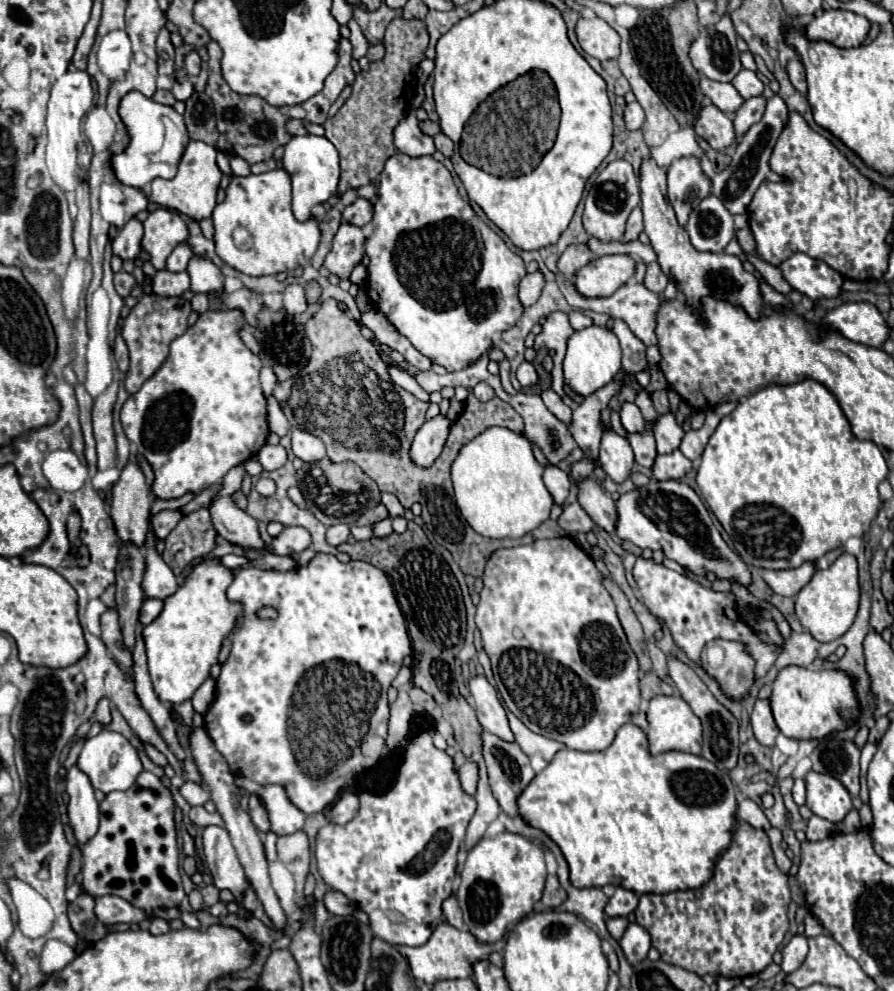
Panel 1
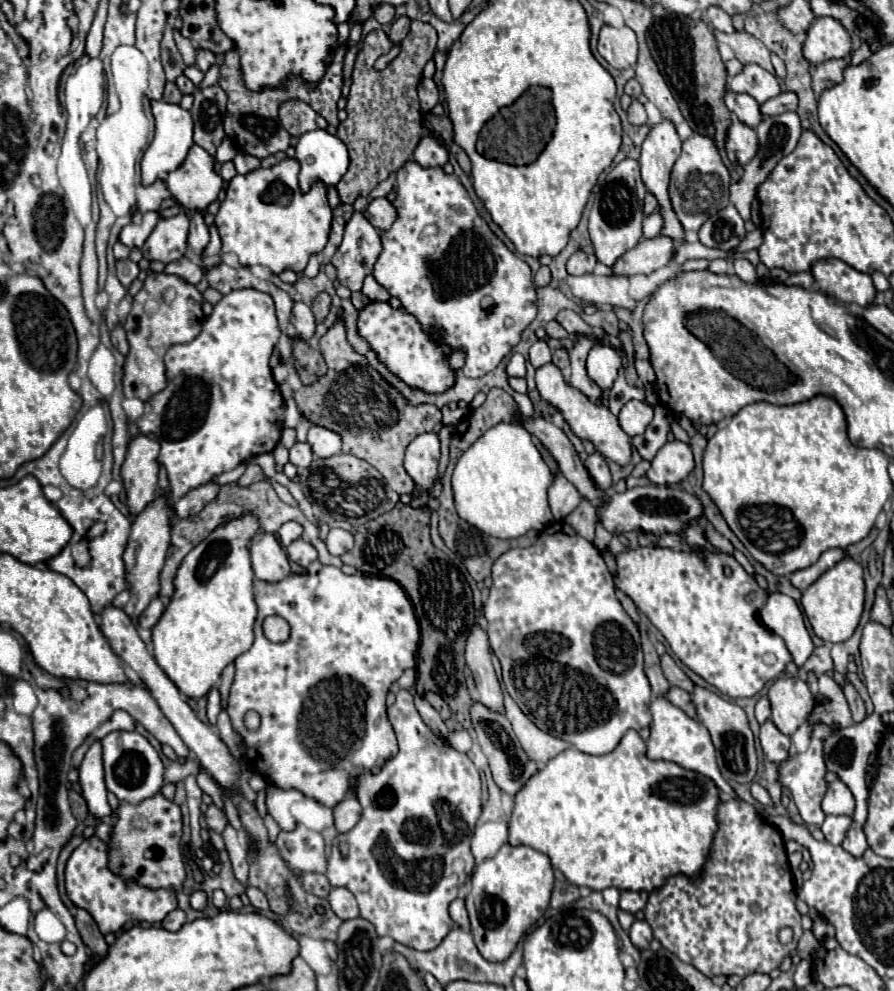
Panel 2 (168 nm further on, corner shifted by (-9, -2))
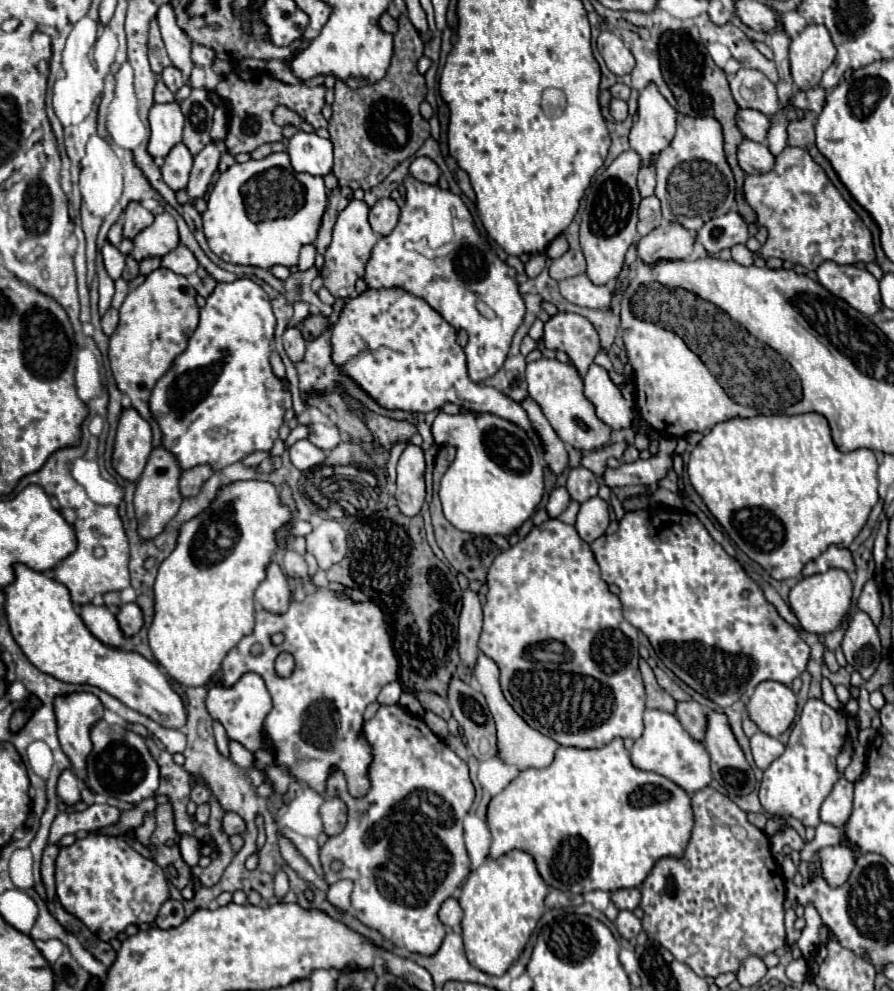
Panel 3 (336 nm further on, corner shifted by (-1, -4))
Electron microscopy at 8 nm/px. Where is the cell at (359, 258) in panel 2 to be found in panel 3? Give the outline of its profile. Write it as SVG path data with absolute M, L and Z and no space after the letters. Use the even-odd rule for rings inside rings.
M351 200L347 208L339 214L337 224L333 228L333 242L325 252L325 266L321 270L321 276L323 276L325 288L335 298L349 298L355 292L355 282L363 276L365 262L373 246L377 244L377 236L367 222L367 214L369 214L369 206L363 200Z

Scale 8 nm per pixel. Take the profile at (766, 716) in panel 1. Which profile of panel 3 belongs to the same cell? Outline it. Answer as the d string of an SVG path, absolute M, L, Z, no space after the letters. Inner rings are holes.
M757 732L753 738L751 738L751 752L753 752L753 760L757 764L757 768L765 770L769 768L769 764L779 758L783 754L785 746L773 738L773 736L767 736L765 732Z

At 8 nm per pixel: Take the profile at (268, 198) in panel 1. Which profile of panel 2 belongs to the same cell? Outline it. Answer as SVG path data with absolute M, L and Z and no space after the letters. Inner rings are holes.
M285 158L279 164L271 166L271 168L257 168L251 170L247 174L237 174L235 178L231 178L227 190L225 190L225 200L221 202L221 208L215 216L215 226L219 230L221 236L221 250L223 252L231 252L239 258L241 266L267 266L273 274L279 274L283 270L293 270L293 272L303 272L307 266L307 260L311 254L319 254L325 244L327 244L327 236L331 230L331 206L327 202L327 184L325 182L313 182L309 192L301 192L299 182L299 164L295 158ZM279 180L281 188L285 190L285 186L289 190L293 190L289 204L279 204L279 202L263 202L261 194L271 192L273 182Z

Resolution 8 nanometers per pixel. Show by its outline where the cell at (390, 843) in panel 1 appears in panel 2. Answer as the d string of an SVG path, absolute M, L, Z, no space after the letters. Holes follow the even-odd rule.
M399 690L395 694L395 704L387 708L387 718L395 730L397 736L397 746L399 751L385 766L379 774L363 774L357 778L357 786L355 786L355 794L357 800L363 806L363 814L361 820L355 824L353 830L345 832L345 834L337 834L337 838L333 840L333 848L331 848L331 856L329 856L329 866L327 866L327 880L331 882L331 886L343 886L347 890L351 890L359 902L359 910L361 910L361 918L369 920L379 936L391 936L393 940L415 948L415 950L433 950L435 946L439 946L439 942L449 934L449 930L453 928L453 920L447 912L449 904L457 898L459 888L465 884L465 880L469 878L475 862L473 862L473 854L469 850L469 842L475 830L475 822L481 814L481 778L479 778L479 770L475 768L475 764L469 760L467 754L461 754L457 750L453 750L449 746L449 742L437 734L433 734L433 730L421 720L415 704L413 704L413 696L407 690ZM341 844L347 844L347 854L341 854Z

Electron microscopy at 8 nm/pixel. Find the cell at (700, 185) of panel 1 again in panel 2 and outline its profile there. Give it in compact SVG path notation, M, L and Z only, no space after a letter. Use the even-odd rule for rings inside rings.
M693 132L687 140L683 140L683 150L673 164L671 182L669 182L669 198L673 212L685 230L699 230L713 212L727 208L729 202L729 186L731 176L727 166L721 160L719 148L715 140L707 134Z

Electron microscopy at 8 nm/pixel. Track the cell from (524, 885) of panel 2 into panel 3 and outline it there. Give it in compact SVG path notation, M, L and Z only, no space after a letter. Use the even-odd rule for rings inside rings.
M511 850L497 860L487 858L483 866L469 874L459 898L463 908L463 942L467 960L487 974L505 974L505 970L519 958L523 946L543 916L543 900L547 892L549 886L541 874L537 874L531 854Z

